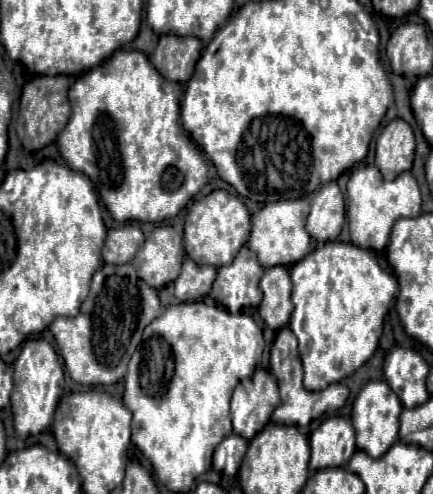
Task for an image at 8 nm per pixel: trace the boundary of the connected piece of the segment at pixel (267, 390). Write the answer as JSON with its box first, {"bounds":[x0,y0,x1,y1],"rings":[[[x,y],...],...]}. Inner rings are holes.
{"bounds":[231,368,281,440],"rings":[[[263,368],[237,384],[231,398],[231,420],[233,432],[251,440],[259,430],[265,428],[273,410],[281,404],[277,380]]]}

